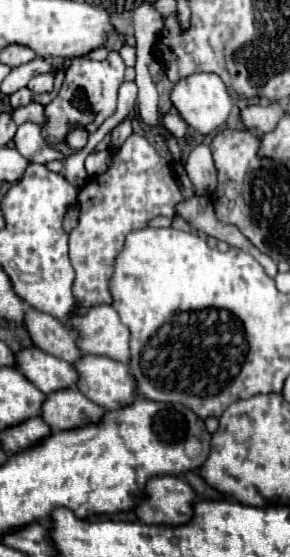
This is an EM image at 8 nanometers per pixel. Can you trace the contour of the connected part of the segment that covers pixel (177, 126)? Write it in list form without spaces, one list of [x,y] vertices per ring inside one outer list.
[[[165,113],[165,115],[161,115],[161,121],[163,121],[163,125],[165,125],[175,137],[183,137],[183,135],[187,133],[187,123],[185,123],[179,115]]]

